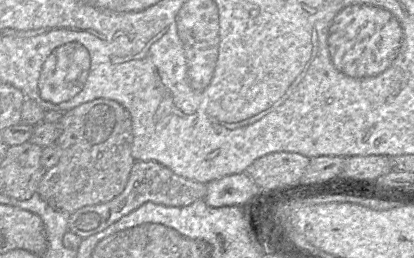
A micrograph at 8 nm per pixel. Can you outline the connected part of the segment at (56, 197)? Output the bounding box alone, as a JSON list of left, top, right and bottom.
[37,98,135,214]

